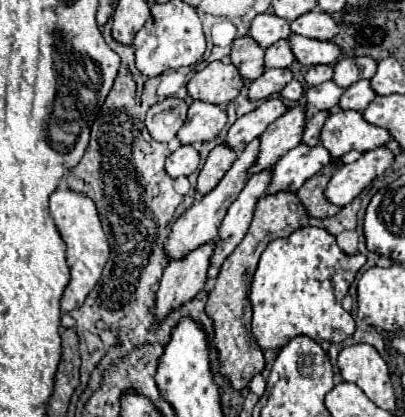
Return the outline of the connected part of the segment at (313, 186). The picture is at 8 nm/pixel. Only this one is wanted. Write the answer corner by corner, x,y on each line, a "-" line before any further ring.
331,162
329,166
325,166
319,174
315,174
313,178
309,178
301,188
299,188
299,198
303,202
303,206
307,208
307,214
315,216
315,218
327,218
327,216
335,216
341,208
331,204
325,198
325,186
331,180
331,176
335,174
337,168
341,168
343,162

